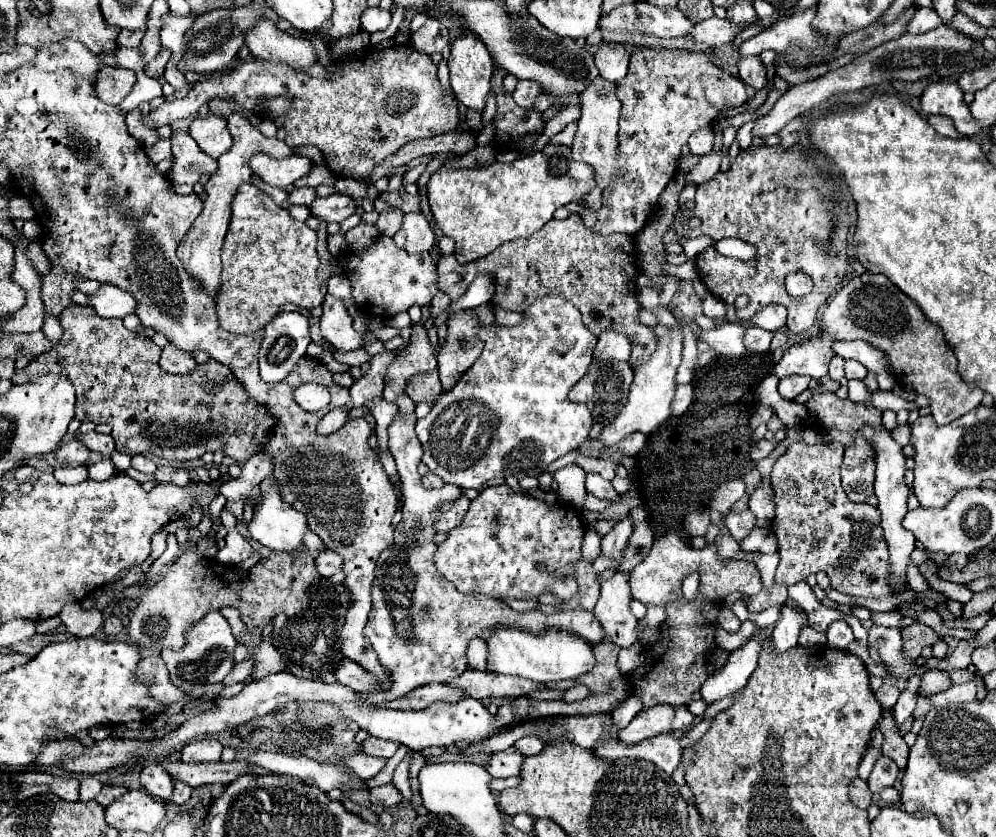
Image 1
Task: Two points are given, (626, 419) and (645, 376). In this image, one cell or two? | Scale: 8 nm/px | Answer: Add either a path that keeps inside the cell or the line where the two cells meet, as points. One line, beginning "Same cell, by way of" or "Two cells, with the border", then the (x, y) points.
Same cell, by way of (648, 399)

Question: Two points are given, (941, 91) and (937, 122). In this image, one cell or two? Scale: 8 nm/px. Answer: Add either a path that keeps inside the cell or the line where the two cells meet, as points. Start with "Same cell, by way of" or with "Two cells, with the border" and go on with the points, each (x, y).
Two cells, with the border (929, 115), (948, 116), (955, 123), (955, 128), (961, 134), (966, 135), (966, 137)

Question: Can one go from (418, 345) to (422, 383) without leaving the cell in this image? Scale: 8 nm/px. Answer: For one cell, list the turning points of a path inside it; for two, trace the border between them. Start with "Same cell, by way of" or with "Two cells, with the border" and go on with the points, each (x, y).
Two cells, with the border (404, 393), (404, 389), (406, 389), (406, 385), (409, 384), (409, 381), (412, 377), (415, 377), (417, 374), (431, 373), (433, 370), (438, 369)

